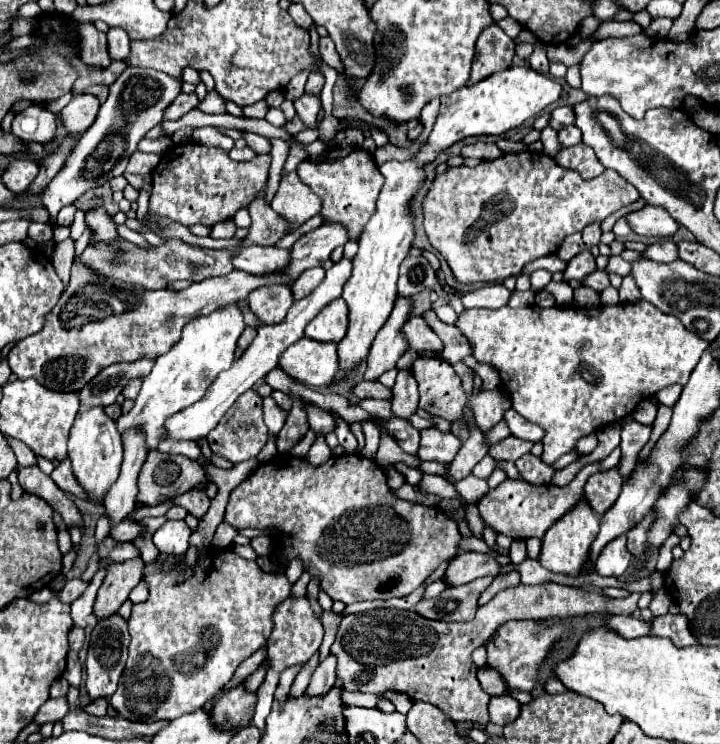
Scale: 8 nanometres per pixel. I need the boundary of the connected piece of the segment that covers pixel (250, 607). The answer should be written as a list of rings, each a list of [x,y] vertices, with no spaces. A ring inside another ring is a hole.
[[[230,547],[220,551],[208,549],[208,555],[196,563],[196,573],[184,583],[176,581],[176,577],[182,575],[184,563],[166,575],[158,571],[156,565],[164,557],[168,555],[158,555],[158,559],[144,569],[144,581],[150,587],[150,597],[148,601],[132,607],[128,621],[128,661],[122,671],[118,691],[110,697],[110,707],[128,721],[172,721],[202,709],[204,703],[232,679],[236,667],[266,643],[272,633],[272,615],[278,604],[290,596],[292,588],[284,574],[264,573],[254,561],[234,555]]]

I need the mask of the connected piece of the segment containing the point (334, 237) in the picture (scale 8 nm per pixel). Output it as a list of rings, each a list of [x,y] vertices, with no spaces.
[[[324,223],[322,227],[302,235],[292,253],[296,253],[296,269],[292,269],[292,277],[286,283],[294,281],[304,269],[316,267],[316,261],[330,259],[330,253],[348,241],[348,229],[342,223]]]

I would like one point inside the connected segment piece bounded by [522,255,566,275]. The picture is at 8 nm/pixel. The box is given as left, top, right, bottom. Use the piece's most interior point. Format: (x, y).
(551, 263)

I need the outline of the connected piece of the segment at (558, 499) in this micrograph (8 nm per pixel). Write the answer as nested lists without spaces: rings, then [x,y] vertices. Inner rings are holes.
[[[592,463],[592,465],[584,467],[572,479],[572,483],[566,487],[554,487],[554,485],[538,485],[536,487],[536,485],[526,483],[526,481],[506,479],[504,483],[500,483],[496,489],[488,491],[478,501],[480,515],[496,533],[504,533],[512,539],[530,539],[530,537],[542,539],[544,533],[548,531],[548,527],[552,527],[560,517],[564,517],[564,513],[568,513],[582,499],[584,481],[592,473],[598,473],[598,471],[600,471],[598,463]]]

